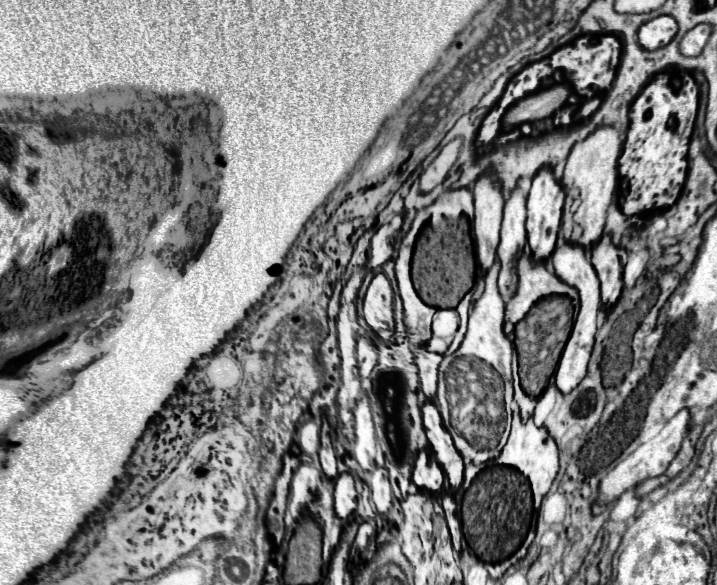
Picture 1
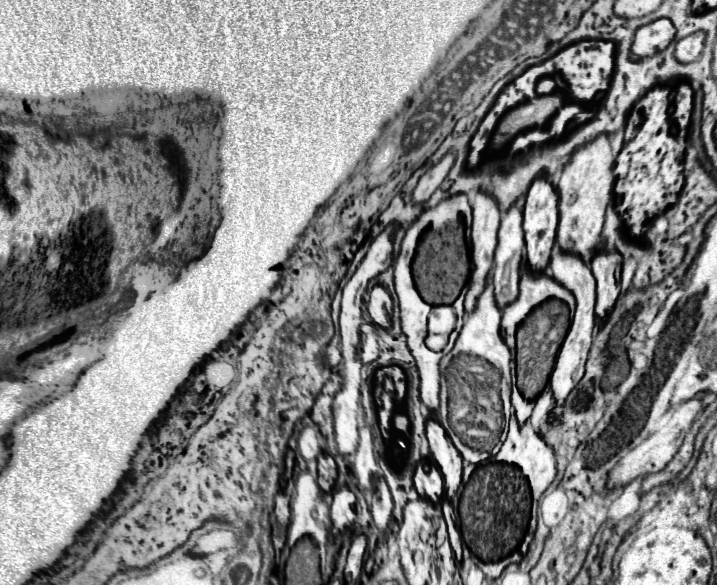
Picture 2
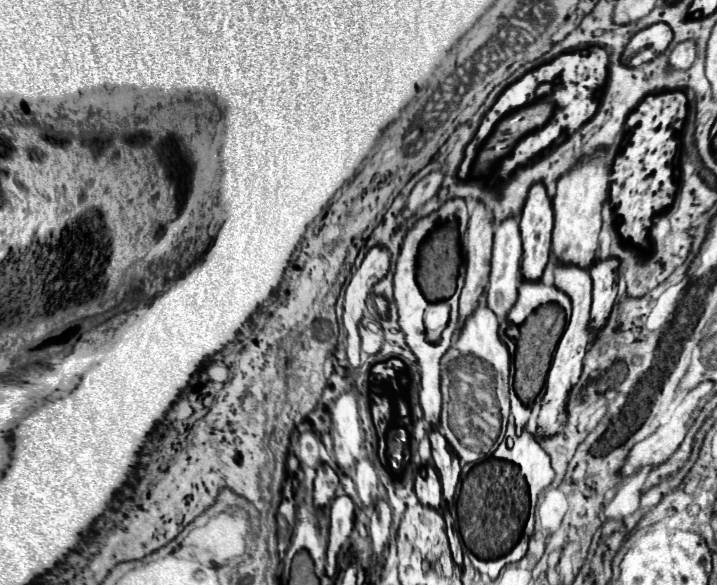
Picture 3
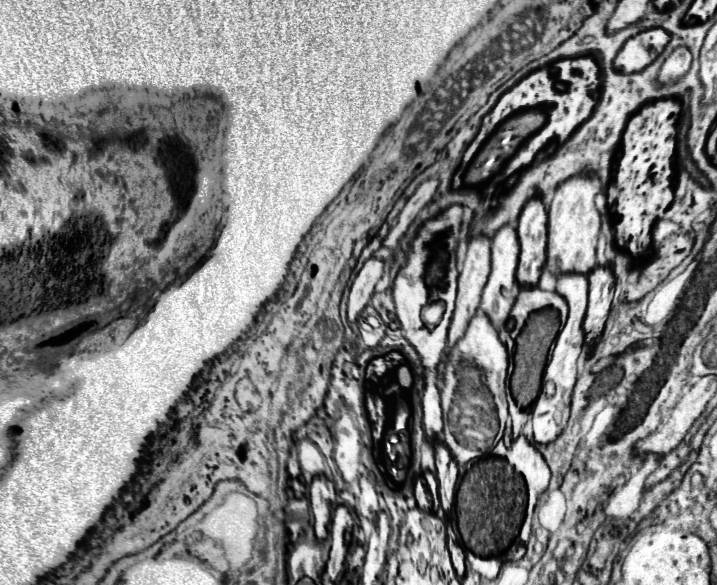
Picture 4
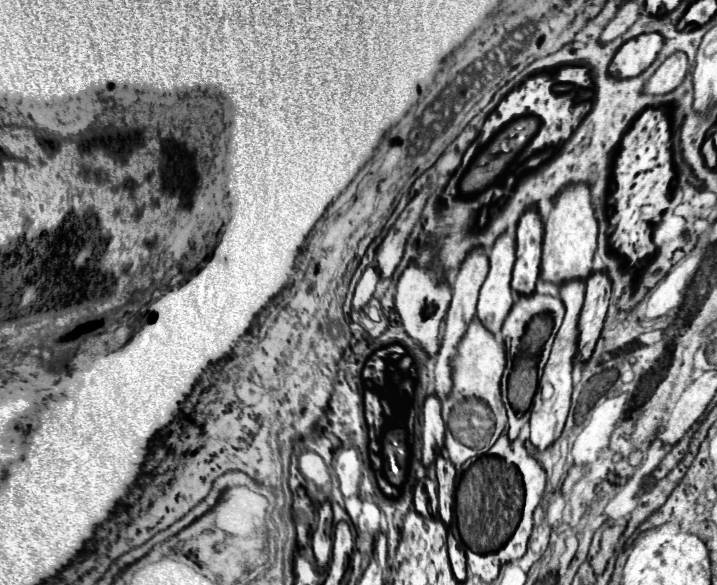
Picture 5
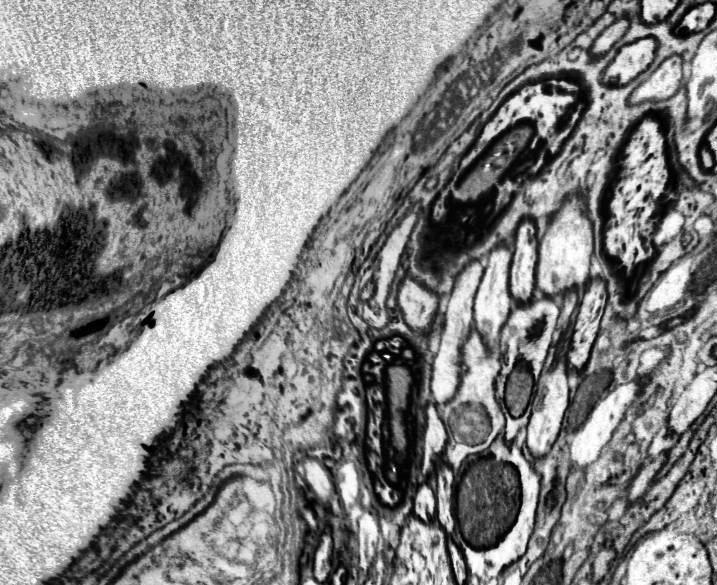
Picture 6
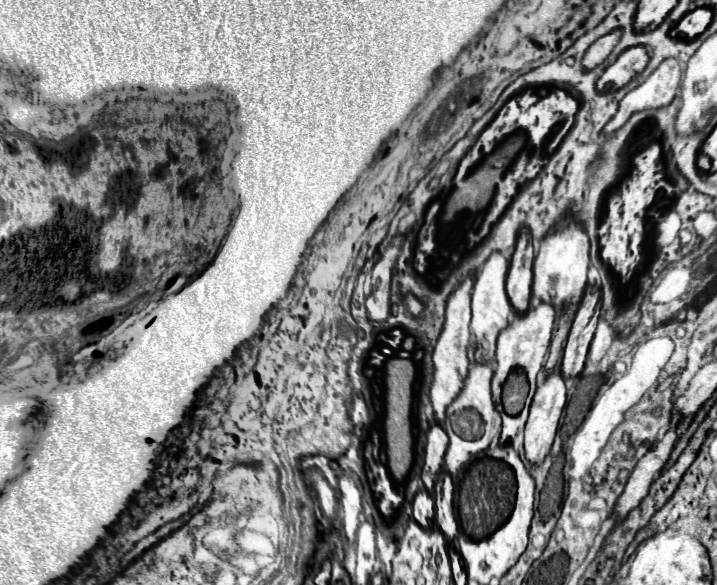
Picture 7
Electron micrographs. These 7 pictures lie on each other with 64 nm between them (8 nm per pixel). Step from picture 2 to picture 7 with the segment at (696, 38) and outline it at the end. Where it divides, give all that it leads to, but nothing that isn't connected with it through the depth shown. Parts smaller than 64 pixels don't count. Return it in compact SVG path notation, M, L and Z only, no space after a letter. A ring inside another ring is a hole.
M676 58L664 60L640 86L630 90L618 106L618 112L614 118L602 128L602 134L610 136L618 128L622 128L628 118L636 112L648 110L648 108L664 108L668 106L678 90L680 90L680 80L682 80L682 70Z

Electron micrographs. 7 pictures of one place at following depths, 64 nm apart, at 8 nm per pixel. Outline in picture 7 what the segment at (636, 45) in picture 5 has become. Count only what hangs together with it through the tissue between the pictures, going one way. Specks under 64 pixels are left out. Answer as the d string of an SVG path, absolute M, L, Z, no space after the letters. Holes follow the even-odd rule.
M634 46L624 50L614 64L610 64L596 82L598 92L614 92L626 86L636 74L640 74L648 64L648 54L644 46Z

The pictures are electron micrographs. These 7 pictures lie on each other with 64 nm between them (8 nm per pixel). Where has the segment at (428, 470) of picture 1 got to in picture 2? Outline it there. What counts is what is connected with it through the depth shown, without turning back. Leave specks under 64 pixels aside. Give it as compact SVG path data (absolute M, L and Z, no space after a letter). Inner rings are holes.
M424 460L418 464L416 474L414 474L414 488L416 492L426 498L432 500L434 504L442 502L442 494L444 494L444 480L440 470L436 468L434 462Z

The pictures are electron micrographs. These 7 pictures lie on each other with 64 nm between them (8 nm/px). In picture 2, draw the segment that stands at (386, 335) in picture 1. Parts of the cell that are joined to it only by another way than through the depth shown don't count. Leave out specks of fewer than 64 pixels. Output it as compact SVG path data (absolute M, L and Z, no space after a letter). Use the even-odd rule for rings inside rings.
M374 286L372 288L366 308L368 308L368 314L370 314L374 324L378 324L382 328L392 326L392 298L386 292L384 286Z

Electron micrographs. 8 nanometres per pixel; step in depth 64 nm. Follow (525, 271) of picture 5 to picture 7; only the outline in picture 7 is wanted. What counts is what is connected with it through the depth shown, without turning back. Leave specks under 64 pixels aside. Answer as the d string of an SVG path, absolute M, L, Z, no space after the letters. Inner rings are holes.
M524 228L520 232L520 238L516 242L516 250L512 254L508 278L506 278L506 292L512 300L512 306L516 312L526 312L532 296L532 240L528 230Z

